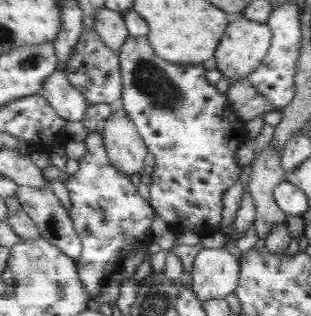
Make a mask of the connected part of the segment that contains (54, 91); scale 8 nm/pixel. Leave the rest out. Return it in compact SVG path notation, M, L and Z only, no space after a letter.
M58 71L52 78L48 78L41 94L54 105L60 116L68 120L76 120L76 122L84 120L93 105L62 71Z

